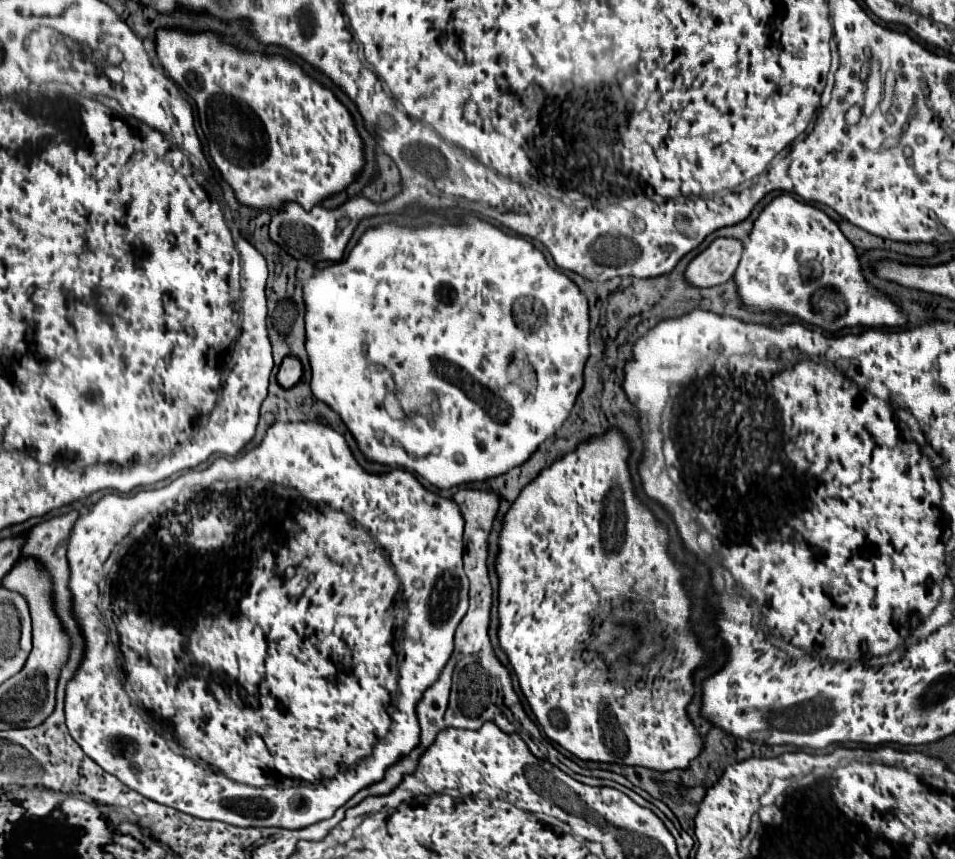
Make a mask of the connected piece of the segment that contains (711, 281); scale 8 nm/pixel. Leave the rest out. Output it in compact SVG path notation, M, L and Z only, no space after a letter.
M735 238L713 240L685 268L685 280L695 288L711 288L727 282L737 268L743 244Z

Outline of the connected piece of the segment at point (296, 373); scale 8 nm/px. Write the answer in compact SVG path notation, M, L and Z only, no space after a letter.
M287 356L283 360L283 364L281 364L281 368L279 368L279 374L277 374L279 380L277 382L279 382L281 388L291 388L291 386L295 386L299 382L301 374L303 374L303 370L301 370L299 360L293 358L293 356Z

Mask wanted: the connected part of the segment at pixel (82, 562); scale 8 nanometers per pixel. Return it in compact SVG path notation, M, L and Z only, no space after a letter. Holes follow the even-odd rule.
M275 422L275 424L267 430L263 442L261 442L259 446L255 446L253 450L247 452L243 451L233 458L227 458L221 454L214 454L201 464L201 466L198 465L196 468L190 468L189 471L183 472L180 476L179 473L177 473L155 485L149 486L147 489L141 489L133 495L105 495L97 502L97 506L93 506L85 516L79 516L79 518L77 518L77 522L75 522L75 526L73 526L71 534L69 534L67 562L69 562L69 570L71 570L71 576L69 576L69 592L71 592L71 600L73 600L73 616L77 618L77 626L79 626L81 636L83 636L83 640L85 640L85 652L83 652L81 664L77 666L73 678L67 682L67 700L65 700L67 726L69 726L69 732L71 732L71 736L75 738L75 742L83 748L83 752L85 752L91 760L95 760L105 772L117 776L117 778L119 778L123 784L127 784L131 790L143 794L143 796L149 798L149 800L157 800L159 804L165 804L165 806L169 806L169 808L175 808L175 810L179 810L179 812L185 812L185 814L189 814L189 816L195 816L195 818L201 818L201 820L219 820L219 822L227 822L227 824L241 826L241 828L251 828L251 826L275 826L275 828L299 830L299 828L305 828L305 826L309 826L309 824L319 822L319 820L331 818L336 810L342 807L353 794L357 794L359 790L363 790L363 788L367 788L367 786L371 786L371 784L383 780L385 770L387 770L389 766L397 764L403 756L407 756L413 748L419 746L419 742L421 742L421 740L419 740L421 728L419 728L419 722L417 722L415 704L423 698L423 692L439 680L439 676L441 676L441 672L443 672L443 668L445 668L445 664L447 664L451 652L453 652L453 634L455 634L455 630L457 630L457 626L459 626L459 622L461 622L461 618L465 616L467 606L469 606L469 600L467 600L469 580L467 580L467 576L465 576L465 572L463 572L463 560L461 560L461 558L463 558L463 542L461 542L461 538L463 538L463 518L461 518L461 512L457 510L457 504L455 504L453 500L447 500L447 498L441 498L441 496L429 492L427 488L423 488L423 486L417 482L417 478L415 478L413 474L409 474L409 472L405 472L405 470L393 470L393 472L389 472L389 474L370 474L369 472L366 472L359 466L357 460L353 458L349 446L347 446L347 442L345 442L345 438L343 438L339 432L335 432L333 428L315 424L315 422ZM277 484L291 486L291 488L299 490L305 498L309 498L311 502L317 502L317 508L315 508L315 504L305 502L305 500L295 502L295 492L293 492L291 488L283 488L283 486L277 486ZM363 526L369 526L369 530L373 532L373 536L371 536L369 530L363 528ZM101 528L109 528L109 534L105 534ZM399 588L401 588L401 598L403 598L403 602L405 602L405 606L407 606L407 618L405 618L405 626L403 626L403 632L405 632L405 634L403 634L403 640L401 640L401 652L397 652L397 648L395 648L395 608L393 608L393 604L395 604L395 600L397 600L397 594L399 594ZM399 690L400 699L398 699L397 702ZM173 732L175 732L177 744L179 744L181 750L183 750L181 754L183 754L185 758L181 758L181 754L177 754L177 752L173 752L173 748L169 748L169 744L173 746Z

